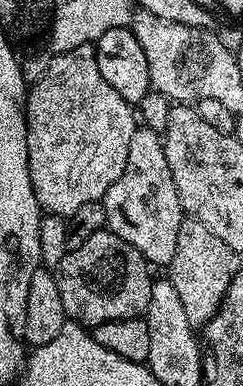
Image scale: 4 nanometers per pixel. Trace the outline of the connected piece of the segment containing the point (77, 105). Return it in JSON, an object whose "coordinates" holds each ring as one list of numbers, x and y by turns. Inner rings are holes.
{"coordinates":[[88,44,86,46,79,46,76,50,67,50,64,54,54,55,50,60,52,62,48,61,46,63,43,73,30,83,27,91,25,117,27,119,29,180,33,186,33,192,39,201,40,211,47,214,70,216,73,212,77,212,77,208,81,208,81,204,98,202,103,199,105,192,109,192,113,180,117,180,117,176,121,176,121,172,125,172,125,159,129,156,129,140,133,140,133,132,137,128,137,114,133,109,132,103,126,102,117,92,117,88,112,88,110,84,105,84,105,76,101,76,101,72,97,68,94,45]]}

